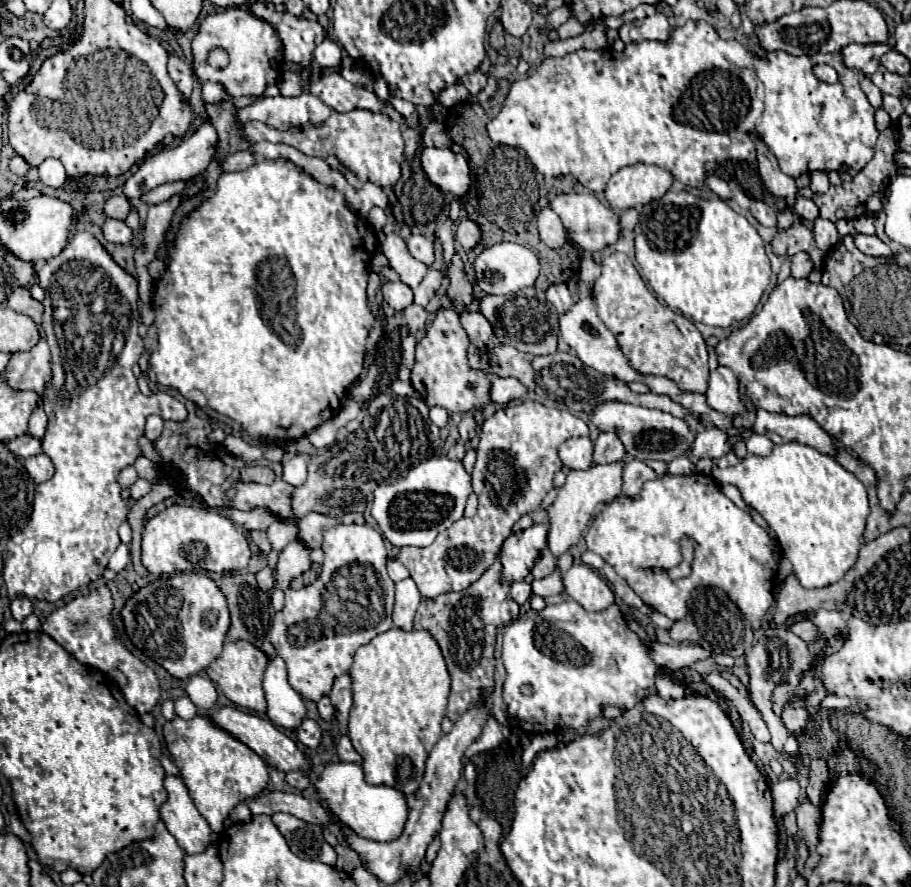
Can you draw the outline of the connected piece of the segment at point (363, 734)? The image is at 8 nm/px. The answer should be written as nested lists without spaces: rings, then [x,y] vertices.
[[[390,628],[388,632],[376,636],[370,644],[362,646],[350,668],[354,704],[348,718],[348,736],[356,752],[364,758],[362,770],[368,784],[374,786],[392,786],[410,798],[424,778],[424,764],[432,746],[440,740],[442,730],[440,722],[446,714],[446,692],[450,692],[450,676],[442,658],[438,644],[424,630],[420,632],[402,632]]]

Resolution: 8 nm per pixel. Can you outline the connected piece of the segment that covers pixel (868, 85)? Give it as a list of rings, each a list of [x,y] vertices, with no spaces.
[[[868,78],[862,80],[862,90],[864,90],[868,102],[870,102],[874,108],[880,108],[880,106],[882,106],[882,94],[880,94],[880,90],[878,90]]]

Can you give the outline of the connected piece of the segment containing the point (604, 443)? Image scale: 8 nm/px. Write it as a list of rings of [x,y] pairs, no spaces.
[[[602,432],[596,442],[594,442],[594,456],[592,464],[612,464],[612,462],[622,462],[626,458],[622,442],[616,438],[612,432]]]

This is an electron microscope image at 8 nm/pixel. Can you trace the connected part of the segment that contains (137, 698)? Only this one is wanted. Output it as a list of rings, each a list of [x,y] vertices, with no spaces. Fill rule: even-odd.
[[[100,586],[92,590],[86,596],[78,596],[66,606],[58,608],[52,612],[44,622],[42,622],[42,632],[48,634],[54,642],[58,642],[66,652],[70,652],[78,662],[84,666],[96,668],[100,672],[110,672],[110,668],[118,668],[128,684],[122,688],[122,694],[126,702],[140,714],[148,714],[154,710],[154,706],[160,702],[160,684],[156,674],[142,664],[138,658],[134,658],[118,640],[116,640],[116,630],[114,624],[110,622],[110,610],[112,610],[112,596],[106,586]]]

